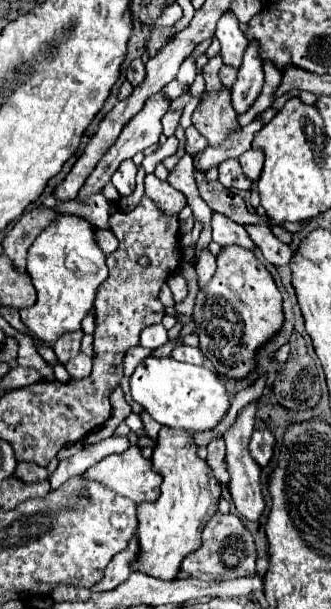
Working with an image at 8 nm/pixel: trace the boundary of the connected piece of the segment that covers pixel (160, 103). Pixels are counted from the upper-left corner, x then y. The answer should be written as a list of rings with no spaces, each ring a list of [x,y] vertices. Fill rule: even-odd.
[[[157,92],[157,94],[153,94],[153,96],[147,100],[147,104],[143,106],[143,110],[141,110],[137,116],[133,116],[133,118],[125,124],[125,128],[123,128],[121,136],[117,138],[117,142],[115,142],[115,144],[107,150],[107,154],[99,160],[99,164],[95,166],[95,170],[91,172],[91,176],[85,180],[83,188],[79,190],[79,196],[77,196],[79,202],[85,202],[85,200],[91,198],[93,194],[101,192],[103,186],[111,180],[111,176],[115,174],[117,166],[119,166],[123,160],[133,158],[137,152],[141,152],[141,150],[149,148],[151,144],[159,142],[159,136],[161,136],[161,116],[169,110],[169,102],[171,102],[169,98],[165,98],[161,92]]]

